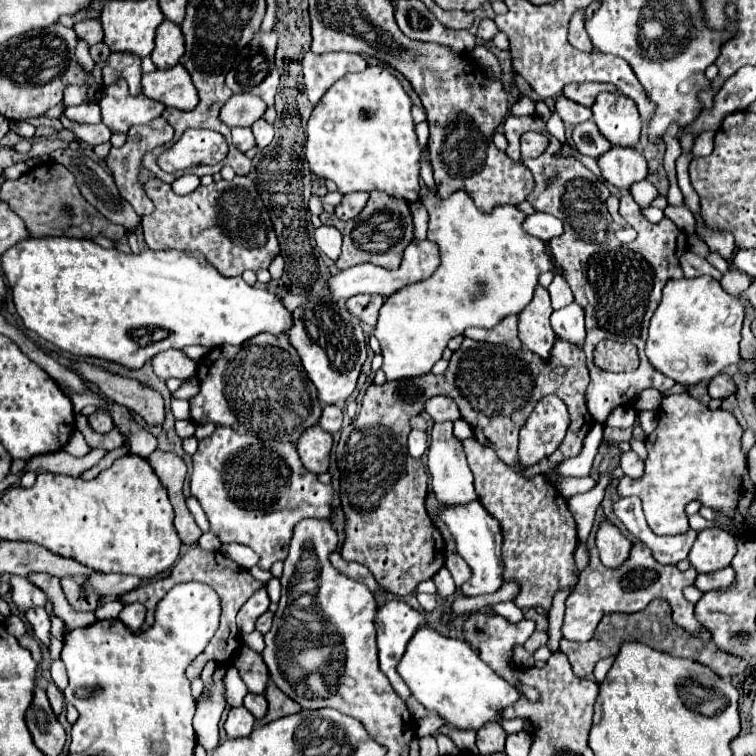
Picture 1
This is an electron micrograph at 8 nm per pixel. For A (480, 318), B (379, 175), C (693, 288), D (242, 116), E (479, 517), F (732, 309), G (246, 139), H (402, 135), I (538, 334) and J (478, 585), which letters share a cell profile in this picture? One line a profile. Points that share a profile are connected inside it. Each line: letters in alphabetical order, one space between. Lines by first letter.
A
B H
C F
D
E J
G
I

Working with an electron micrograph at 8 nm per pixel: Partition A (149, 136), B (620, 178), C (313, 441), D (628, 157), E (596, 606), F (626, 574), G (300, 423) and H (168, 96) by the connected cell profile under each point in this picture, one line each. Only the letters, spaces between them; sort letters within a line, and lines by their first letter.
A
B D
C
E F
G
H

